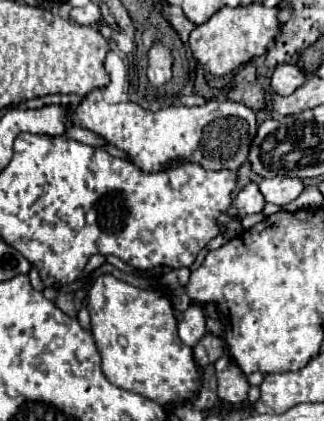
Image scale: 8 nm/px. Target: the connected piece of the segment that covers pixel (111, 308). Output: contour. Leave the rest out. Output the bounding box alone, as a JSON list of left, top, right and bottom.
[87,273,199,405]

